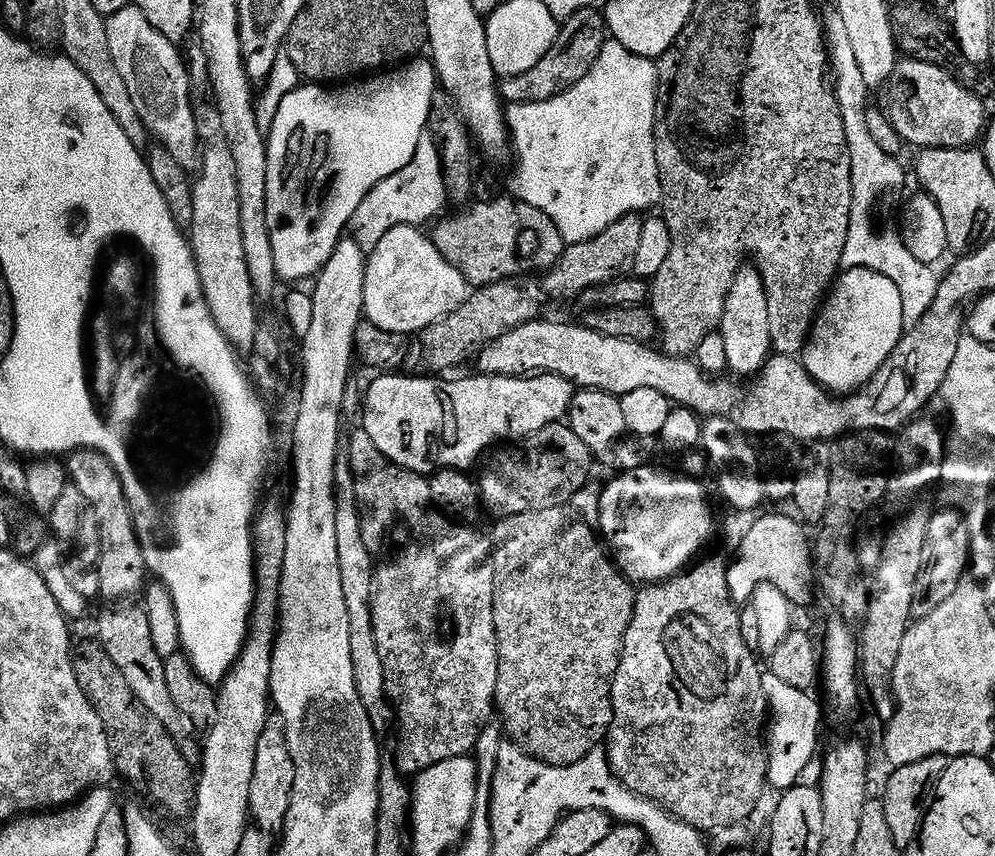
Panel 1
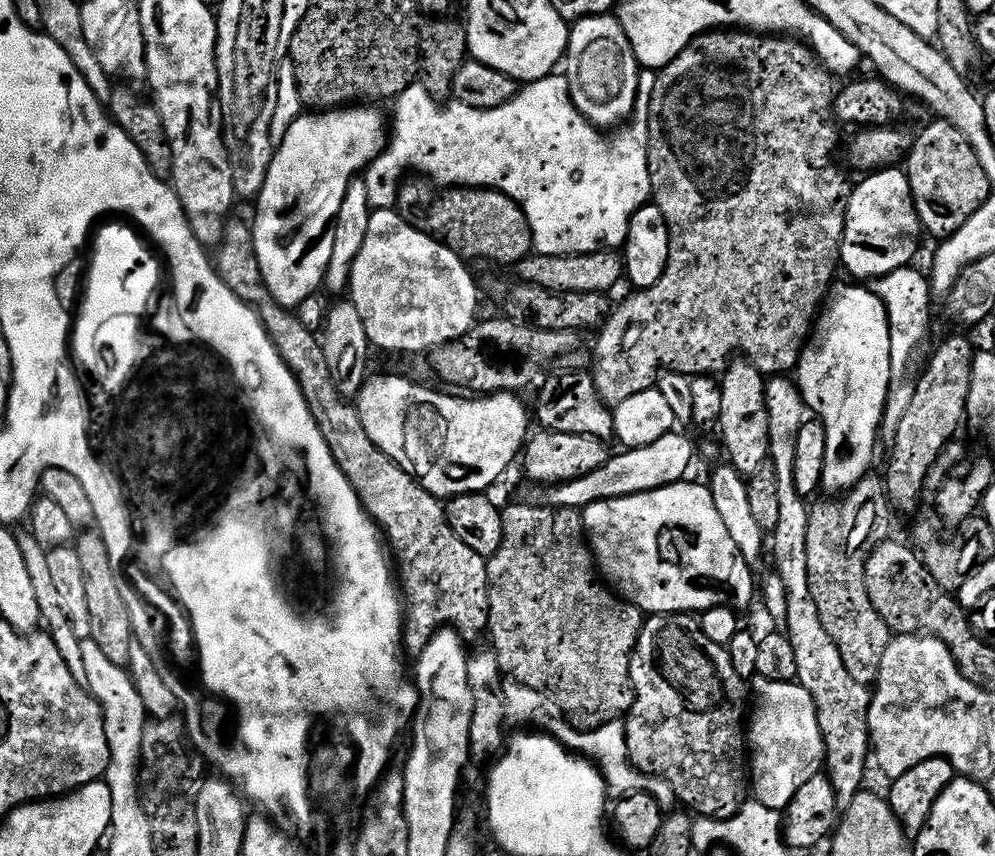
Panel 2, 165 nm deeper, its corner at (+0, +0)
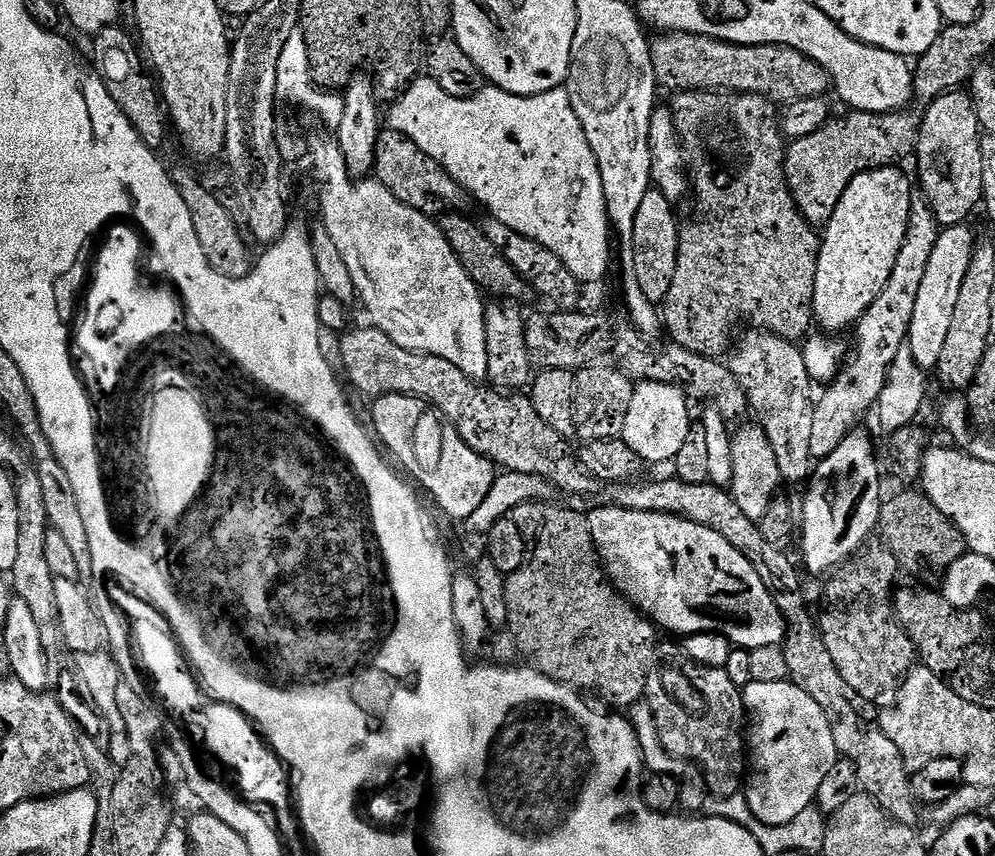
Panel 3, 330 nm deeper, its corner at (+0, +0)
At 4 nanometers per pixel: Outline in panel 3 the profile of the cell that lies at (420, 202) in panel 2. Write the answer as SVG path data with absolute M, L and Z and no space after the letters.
M391 130L381 131L380 137L376 139L374 162L375 179L386 186L386 190L390 190L390 194L394 194L398 202L414 210L425 214L444 214L449 210L463 209L463 204L469 203L470 197L464 187L450 178L450 174L446 174L446 170L440 168L438 162L430 158L430 154L418 150L418 146L414 146L414 142L406 138L406 134Z

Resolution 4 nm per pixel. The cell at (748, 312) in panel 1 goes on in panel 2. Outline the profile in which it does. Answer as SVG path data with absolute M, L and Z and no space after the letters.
M736 358L725 367L719 387L722 394L722 412L718 431L728 451L727 463L733 464L745 478L753 476L764 464L769 463L768 435L770 422L766 410L764 386L766 376L751 359Z

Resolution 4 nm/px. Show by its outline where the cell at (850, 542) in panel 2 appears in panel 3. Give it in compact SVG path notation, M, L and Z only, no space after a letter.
M861 548L855 556L850 557L827 577L829 580L824 588L824 609L821 610L820 616L818 612L820 637L822 642L826 642L826 650L830 650L830 658L834 658L834 666L838 666L838 674L842 674L846 683L856 693L862 694L866 702L876 705L880 710L892 707L892 703L898 698L902 682L918 660L914 642L904 633L904 628L894 615L896 572L898 573L896 559L887 548Z

